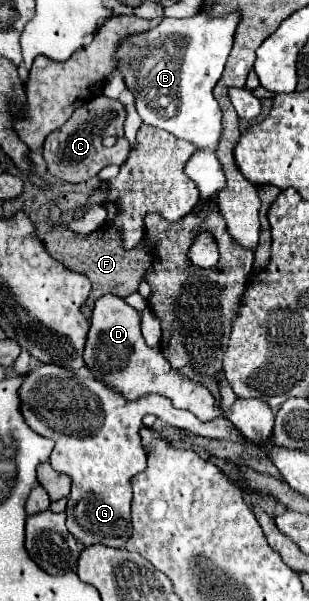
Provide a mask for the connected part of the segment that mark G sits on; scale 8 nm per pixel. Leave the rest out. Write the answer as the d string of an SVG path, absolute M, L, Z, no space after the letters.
M41 364L41 366L29 370L29 372L25 374L25 380L23 380L21 388L19 388L19 400L21 400L21 414L23 414L25 422L27 422L27 426L29 426L31 430L35 430L37 434L47 436L47 438L51 438L51 440L55 442L55 448L53 448L53 452L51 452L51 456L49 456L49 464L51 464L57 472L65 472L65 474L71 476L73 486L71 486L69 504L67 504L67 510L65 510L65 512L67 512L67 530L69 530L69 532L75 536L75 540L81 542L83 546L103 544L103 546L109 546L109 548L123 548L125 542L127 542L129 536L131 536L131 516L129 516L129 508L131 508L131 486L129 486L129 480L131 480L135 474L143 472L145 466L147 466L147 455L142 446L141 436L139 436L141 418L143 418L145 414L155 414L156 417L161 418L161 420L172 426L183 430L189 430L189 432L193 432L193 434L201 434L201 436L205 436L205 438L221 438L221 440L229 440L229 442L241 442L241 444L247 444L247 442L243 440L243 434L239 434L239 430L237 430L235 426L231 426L231 422L225 420L225 418L213 418L213 420L201 422L195 414L191 414L191 412L187 412L187 410L179 410L179 408L175 408L171 402L167 402L167 398L157 396L157 394L149 394L147 398L139 398L139 400L135 400L135 402L125 402L125 398L123 398L121 394L109 390L109 388L107 388L105 384L101 384L99 380L77 376L77 374L73 374L73 372L69 372L69 370L61 368L61 366L55 366L55 364Z

